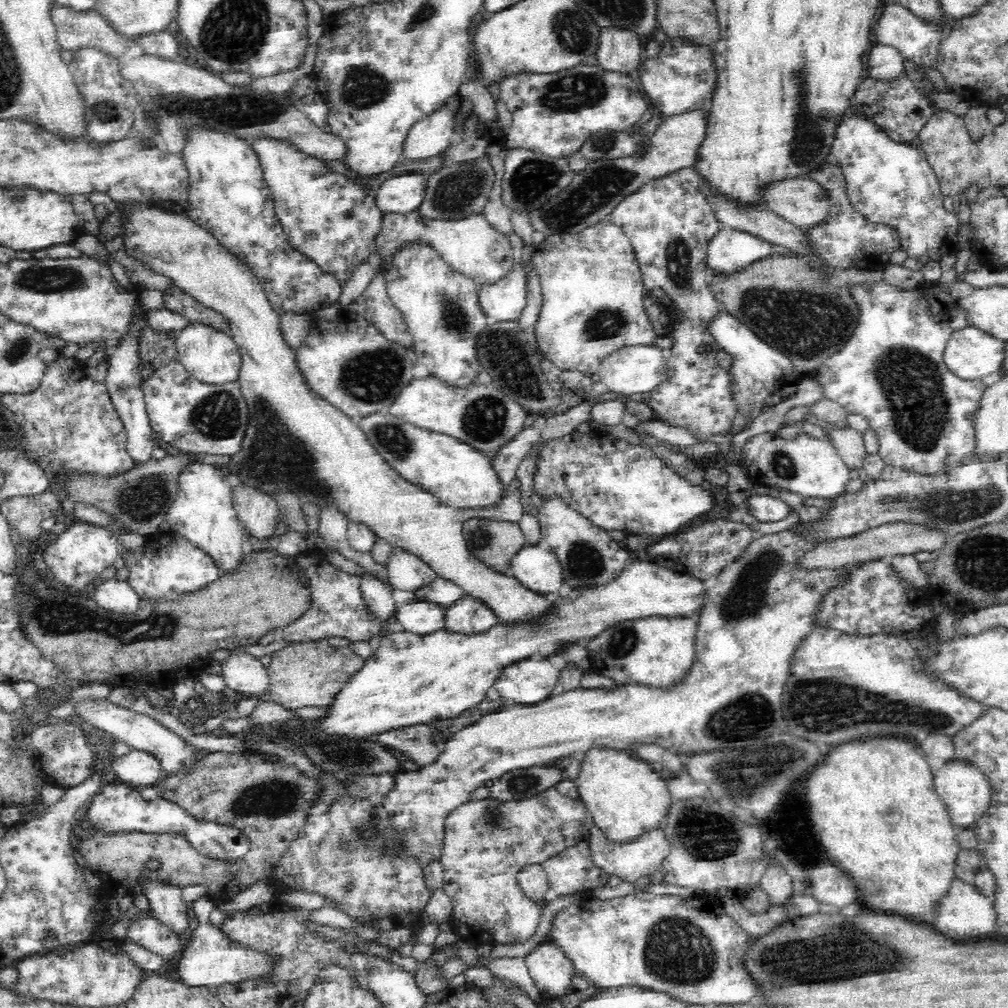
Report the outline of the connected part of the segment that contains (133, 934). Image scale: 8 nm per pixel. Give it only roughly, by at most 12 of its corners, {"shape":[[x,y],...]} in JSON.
{"shape":[[155,916],[130,918],[127,938],[166,961],[183,942]]}

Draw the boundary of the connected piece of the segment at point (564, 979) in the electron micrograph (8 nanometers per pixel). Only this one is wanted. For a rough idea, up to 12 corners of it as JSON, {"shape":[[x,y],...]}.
{"shape":[[538,943],[525,964],[546,1005],[576,992],[576,967],[558,945]]}

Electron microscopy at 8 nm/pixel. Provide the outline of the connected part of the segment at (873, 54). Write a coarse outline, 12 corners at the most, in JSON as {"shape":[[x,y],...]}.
{"shape":[[877,44],[868,56],[869,76],[892,83],[904,76],[897,48]]}

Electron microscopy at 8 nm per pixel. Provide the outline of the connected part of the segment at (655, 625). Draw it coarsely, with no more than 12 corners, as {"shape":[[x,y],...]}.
{"shape":[[652,614],[585,644],[616,685],[675,684],[694,660],[697,622]]}

